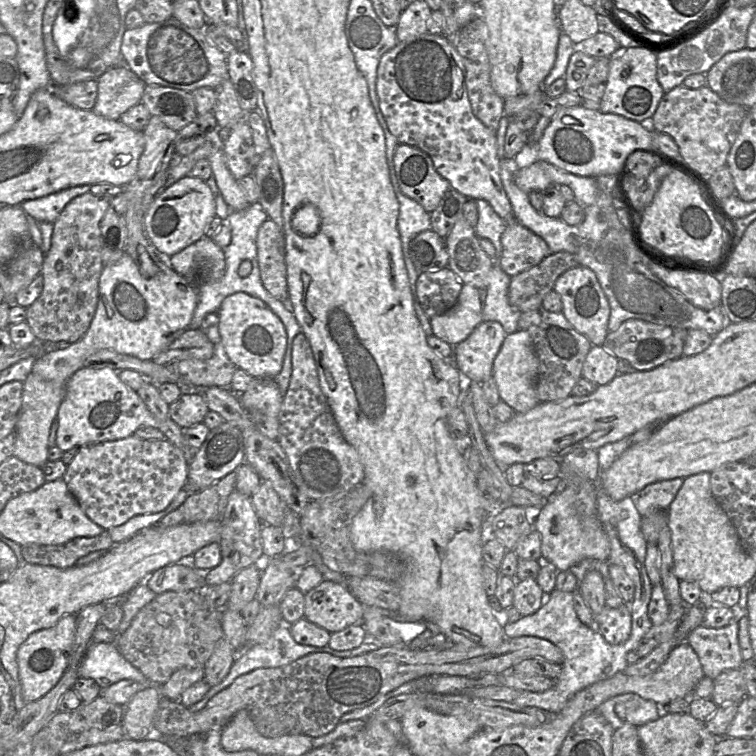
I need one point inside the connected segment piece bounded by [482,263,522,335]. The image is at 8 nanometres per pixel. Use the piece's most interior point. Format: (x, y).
(497, 308)

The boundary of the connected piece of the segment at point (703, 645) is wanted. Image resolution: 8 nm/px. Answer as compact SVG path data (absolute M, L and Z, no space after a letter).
M736 621L721 628L701 625L689 634L687 643L697 654L704 676L713 680L726 670L740 668L743 658L738 632Z

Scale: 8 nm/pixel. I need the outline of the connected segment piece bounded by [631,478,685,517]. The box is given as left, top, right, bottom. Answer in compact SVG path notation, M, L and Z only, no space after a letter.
M675 478L651 483L631 495L639 514L647 516L654 510L668 511L685 478Z

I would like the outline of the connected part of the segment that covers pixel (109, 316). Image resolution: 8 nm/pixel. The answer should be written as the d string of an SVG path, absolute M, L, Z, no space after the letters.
M124 253L117 262L104 267L101 273L96 312L84 336L66 348L46 352L39 356L32 367L32 373L49 381L66 383L77 370L85 367L85 361L92 354L101 349L110 349L142 360L153 359L189 329L197 302L197 284L178 274L171 266L161 268L161 272L154 277L145 278L138 264L127 253Z

